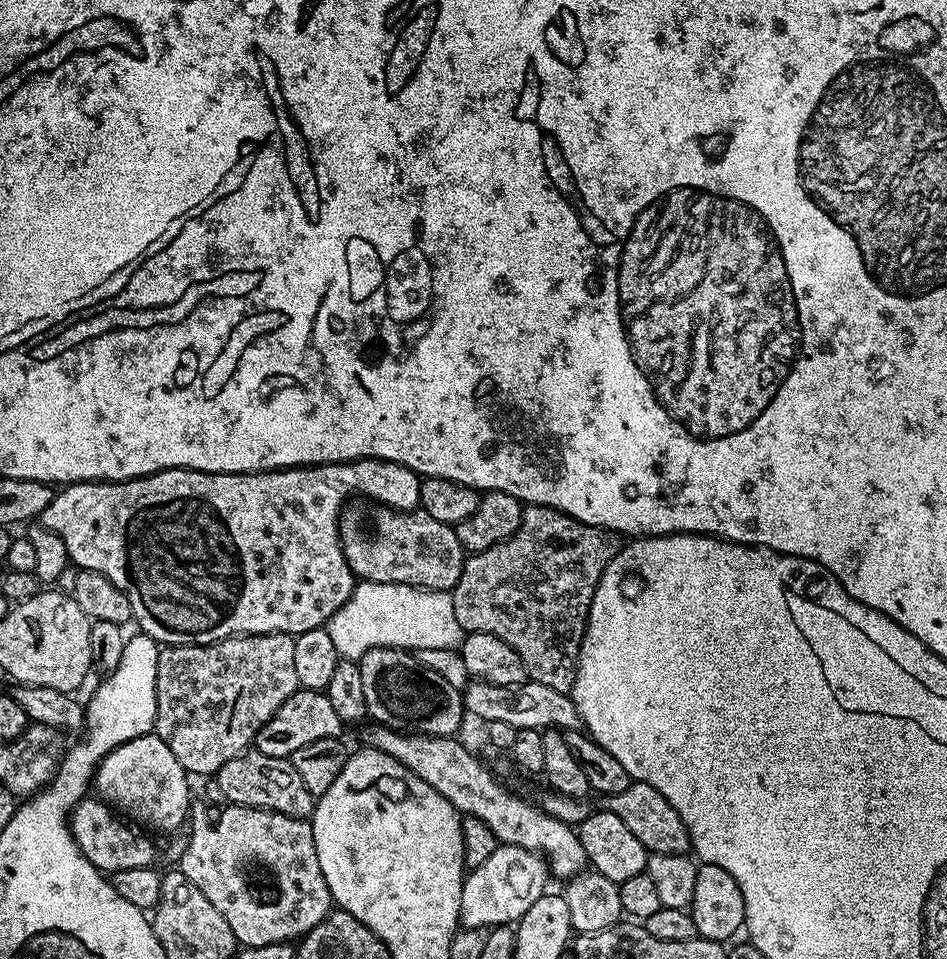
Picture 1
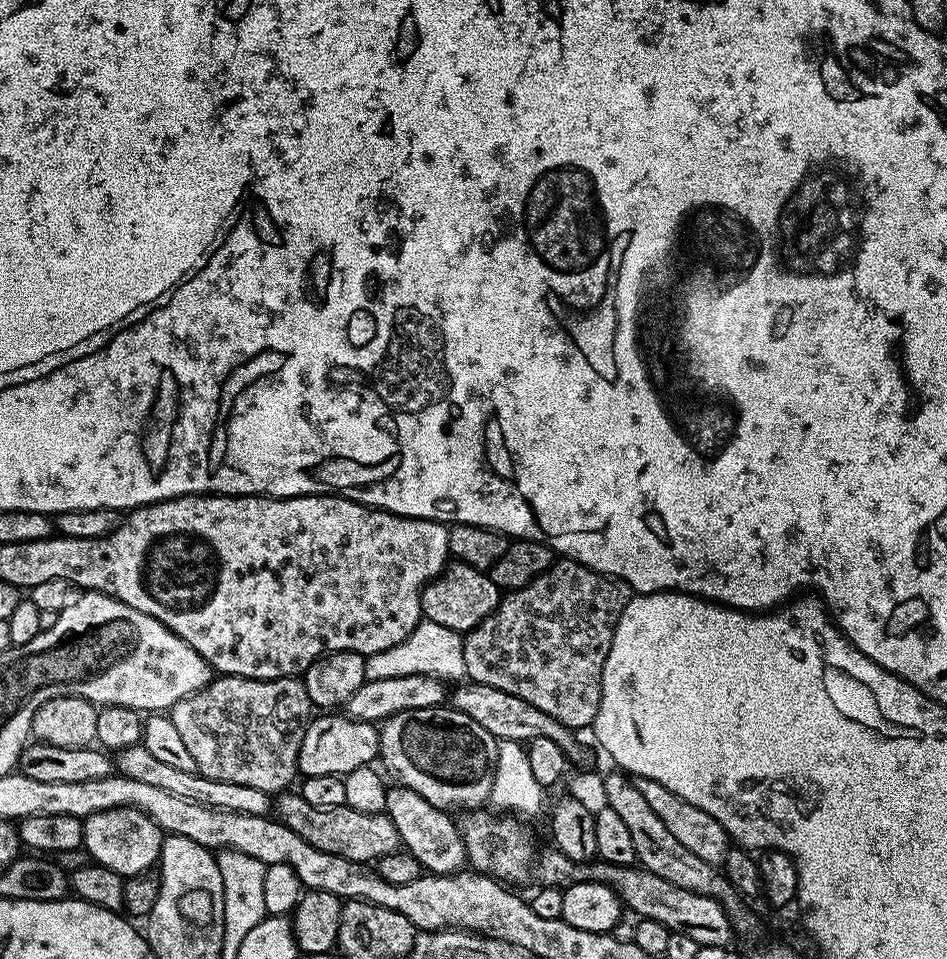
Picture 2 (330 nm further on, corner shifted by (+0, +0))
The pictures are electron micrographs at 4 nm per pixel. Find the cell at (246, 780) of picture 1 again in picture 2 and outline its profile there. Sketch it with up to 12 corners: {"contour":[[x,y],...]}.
{"contour":[[295,791],[274,812],[298,838],[359,864],[401,847],[384,812],[310,806]]}

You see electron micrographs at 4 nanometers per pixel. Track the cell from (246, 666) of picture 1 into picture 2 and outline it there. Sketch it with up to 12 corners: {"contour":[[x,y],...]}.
{"contour":[[217,675],[170,709],[196,771],[279,794],[303,679]]}

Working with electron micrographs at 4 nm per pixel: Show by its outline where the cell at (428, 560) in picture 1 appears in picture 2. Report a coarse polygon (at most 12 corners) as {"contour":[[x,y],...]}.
{"contour":[[452,562],[422,590],[420,614],[467,634],[502,589]]}

